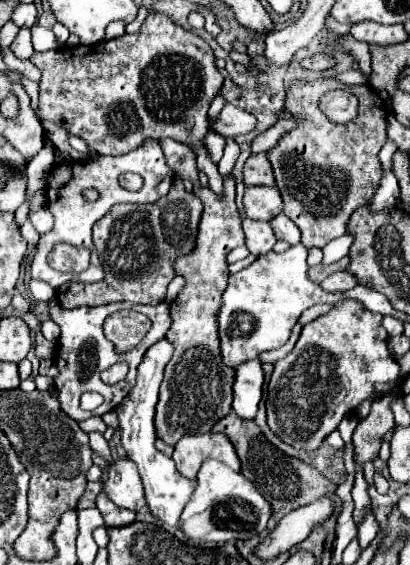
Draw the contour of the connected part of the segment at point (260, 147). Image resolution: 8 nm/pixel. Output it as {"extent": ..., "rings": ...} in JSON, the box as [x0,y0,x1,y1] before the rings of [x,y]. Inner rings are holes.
{"extent":[251,115,300,154],"rings":[[[293,115],[289,119],[279,121],[253,140],[251,152],[255,154],[267,152],[270,148],[276,146],[278,140],[287,129],[295,128],[299,122],[300,120]]]}

